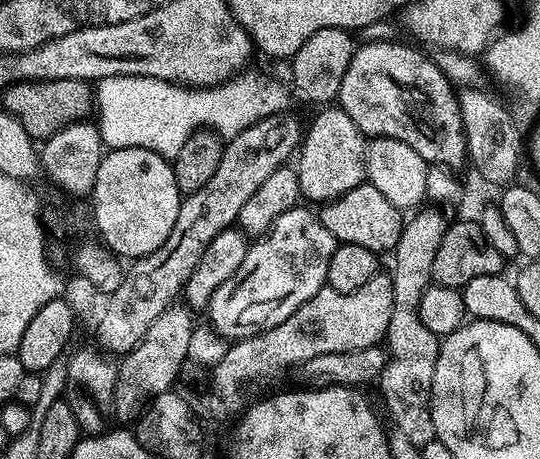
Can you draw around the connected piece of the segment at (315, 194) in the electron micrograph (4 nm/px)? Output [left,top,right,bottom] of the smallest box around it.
[296,108,367,204]

